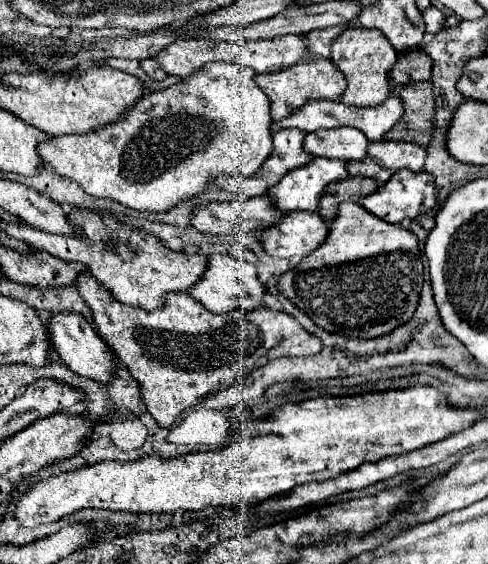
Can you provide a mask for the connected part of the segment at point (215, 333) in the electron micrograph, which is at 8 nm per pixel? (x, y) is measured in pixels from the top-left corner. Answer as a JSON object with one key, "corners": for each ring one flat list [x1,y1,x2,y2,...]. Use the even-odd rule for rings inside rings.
{"corners":[[79,274,77,290,93,308,97,332,139,380,143,402,163,428,173,428,183,410,229,388,237,378,269,360,283,356,315,356,323,348,321,340,301,328,293,316,271,308,213,314,189,294,173,294,167,298,163,310,145,312,113,298,91,274]]}

